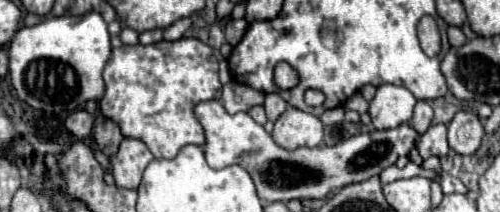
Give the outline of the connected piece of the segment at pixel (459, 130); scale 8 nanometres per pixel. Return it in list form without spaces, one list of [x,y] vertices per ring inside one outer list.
[[[460,110],[448,124],[448,144],[456,154],[474,154],[480,148],[484,126],[474,112]]]

